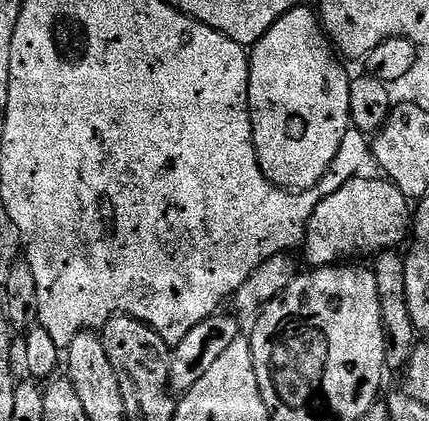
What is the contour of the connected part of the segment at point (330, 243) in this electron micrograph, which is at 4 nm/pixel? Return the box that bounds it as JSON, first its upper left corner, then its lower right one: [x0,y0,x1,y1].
[303,177,413,268]

